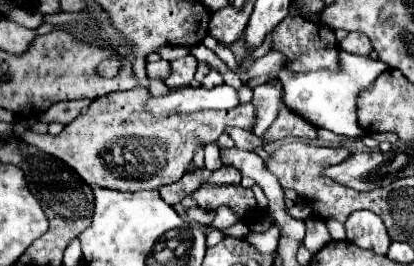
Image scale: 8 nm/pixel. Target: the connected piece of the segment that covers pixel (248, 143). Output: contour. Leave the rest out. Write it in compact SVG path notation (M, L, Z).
M228 127L228 129L226 129L226 133L234 139L236 147L242 147L242 149L248 149L248 151L252 151L256 145L264 145L260 137L250 135L250 133L248 133L248 131L244 131L244 129L232 129L232 127Z

